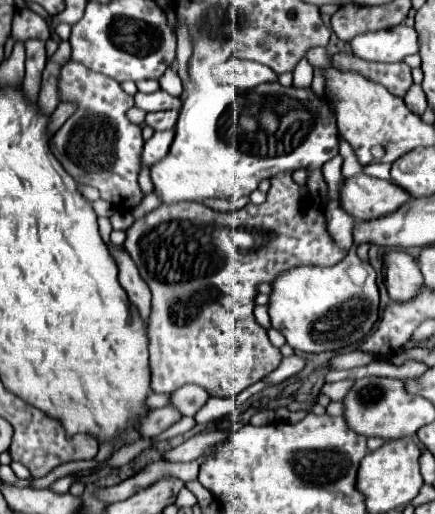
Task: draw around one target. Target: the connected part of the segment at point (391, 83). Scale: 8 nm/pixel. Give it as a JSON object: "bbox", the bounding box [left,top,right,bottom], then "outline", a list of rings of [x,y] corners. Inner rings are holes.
{"bbox":[332,53,412,97],"outline":[[[336,53],[332,59],[334,59],[334,65],[338,65],[340,69],[354,69],[366,75],[368,79],[372,79],[374,83],[384,85],[388,91],[392,91],[398,97],[402,97],[412,85],[410,67],[402,61],[400,63],[370,63],[348,53]]]}

